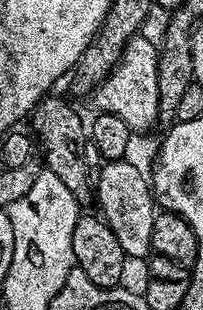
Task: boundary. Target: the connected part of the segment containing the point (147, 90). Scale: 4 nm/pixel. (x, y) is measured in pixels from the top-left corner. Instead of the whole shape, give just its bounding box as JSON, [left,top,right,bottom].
[91,36,161,134]

